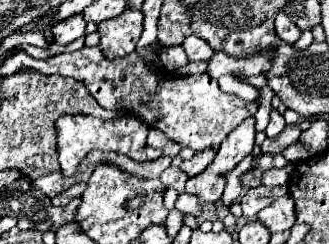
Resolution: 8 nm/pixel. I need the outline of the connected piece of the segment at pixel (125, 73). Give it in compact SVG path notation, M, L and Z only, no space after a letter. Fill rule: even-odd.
M83 47L75 53L59 53L51 59L39 61L31 57L29 67L39 73L59 73L65 77L73 77L83 81L89 93L101 103L105 109L113 111L125 110L135 113L149 127L163 131L171 141L181 147L189 147L193 151L201 151L207 147L219 147L221 141L245 119L257 113L257 103L243 101L235 95L227 95L219 89L217 79L209 73L185 75L185 77L169 77L167 72L158 69L150 70L137 53L131 53L123 59L115 59L117 65L111 69L111 61L101 55L101 47ZM227 101L233 101L233 109L227 107Z

